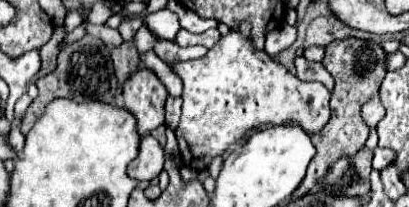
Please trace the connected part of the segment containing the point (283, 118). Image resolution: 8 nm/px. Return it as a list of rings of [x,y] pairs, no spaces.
[[[241,22],[221,36],[209,52],[195,60],[167,66],[183,82],[183,116],[175,130],[181,160],[193,170],[205,170],[231,144],[257,126],[279,126],[297,122],[307,132],[317,132],[329,122],[329,90],[319,82],[301,82],[279,62],[257,50],[251,40],[251,24]]]

